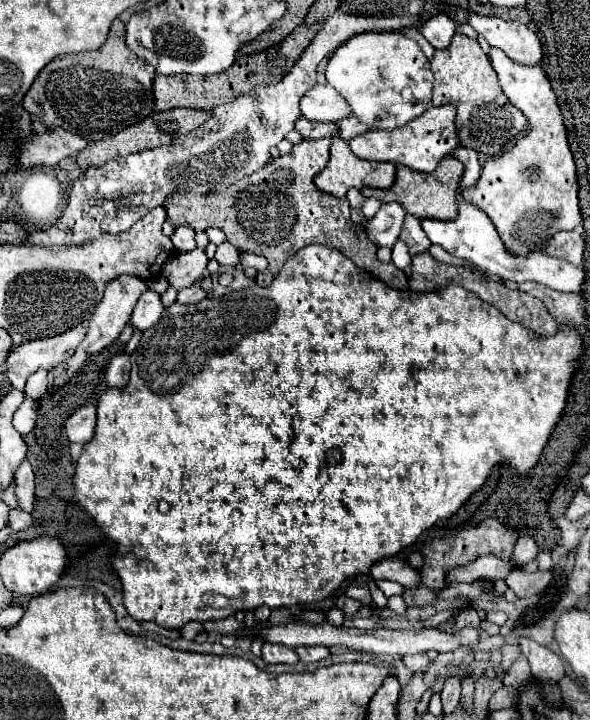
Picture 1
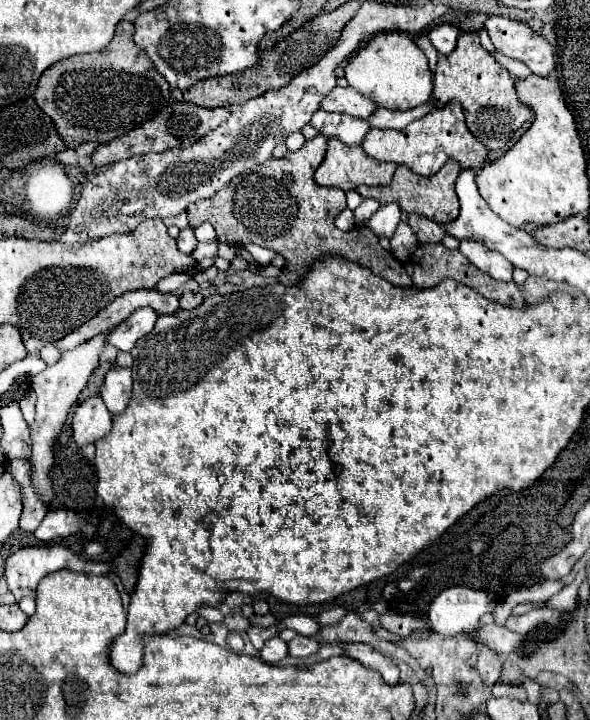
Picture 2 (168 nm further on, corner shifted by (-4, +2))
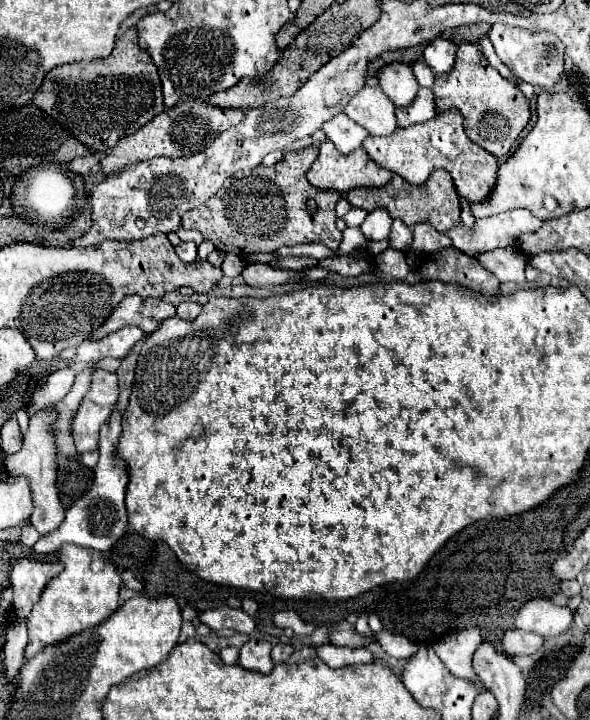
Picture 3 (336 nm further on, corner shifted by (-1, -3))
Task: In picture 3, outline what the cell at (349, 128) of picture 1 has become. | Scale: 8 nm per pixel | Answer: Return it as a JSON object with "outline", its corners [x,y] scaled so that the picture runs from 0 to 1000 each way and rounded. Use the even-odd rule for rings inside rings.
{"outline":[[[712,122],[705,136],[692,147],[671,150],[671,164],[678,178],[688,178],[708,169],[725,169],[736,161],[739,161],[739,150],[736,150],[736,131],[729,122]]]}

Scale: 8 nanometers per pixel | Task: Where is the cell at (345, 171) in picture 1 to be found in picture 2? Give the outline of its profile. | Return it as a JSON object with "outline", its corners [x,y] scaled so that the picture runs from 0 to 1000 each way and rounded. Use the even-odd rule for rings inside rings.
{"outline":[[[558,193],[558,204],[554,204],[554,215],[547,221],[547,226],[541,229],[541,235],[534,238],[534,251],[547,260],[575,260],[581,265],[602,263],[608,257],[625,257],[625,260],[639,260],[639,257],[659,257],[666,249],[673,229],[669,226],[646,226],[629,221],[612,204],[588,204],[581,201],[575,193]]]}

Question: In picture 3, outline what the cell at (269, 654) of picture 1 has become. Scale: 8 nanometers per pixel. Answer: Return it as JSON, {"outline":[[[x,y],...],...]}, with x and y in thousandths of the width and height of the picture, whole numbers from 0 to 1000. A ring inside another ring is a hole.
{"outline":[[[424,886],[407,900],[403,922],[410,922],[410,928],[417,928],[417,931],[454,936],[464,928],[464,919],[458,914],[458,900],[461,900],[461,894],[451,892],[447,886]]]}

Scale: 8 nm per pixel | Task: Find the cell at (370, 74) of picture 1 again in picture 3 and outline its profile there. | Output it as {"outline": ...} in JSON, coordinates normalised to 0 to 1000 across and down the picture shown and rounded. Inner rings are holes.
{"outline":[[[664,86],[644,97],[644,119],[654,131],[661,131],[661,139],[668,139],[675,150],[695,144],[712,122],[698,103],[698,94],[675,86]]]}

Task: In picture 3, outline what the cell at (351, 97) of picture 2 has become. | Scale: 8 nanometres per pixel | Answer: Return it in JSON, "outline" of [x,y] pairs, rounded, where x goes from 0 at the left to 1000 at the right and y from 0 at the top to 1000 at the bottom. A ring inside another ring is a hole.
{"outline":[[[620,119],[593,144],[586,147],[586,158],[610,175],[617,175],[627,189],[661,189],[675,169],[668,158],[668,142],[647,128],[644,119]]]}

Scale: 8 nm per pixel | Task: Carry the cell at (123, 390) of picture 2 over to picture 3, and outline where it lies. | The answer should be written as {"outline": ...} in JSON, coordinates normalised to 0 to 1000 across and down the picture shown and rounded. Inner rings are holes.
{"outline":[[[193,569],[190,581],[169,600],[169,619],[166,619],[169,639],[159,650],[159,672],[156,672],[153,683],[146,689],[139,689],[136,694],[129,694],[112,708],[112,722],[105,725],[105,731],[95,739],[71,744],[61,753],[61,758],[58,758],[61,769],[85,769],[88,764],[98,764],[105,756],[129,756],[139,761],[183,767],[214,742],[217,714],[214,714],[214,703],[210,703],[210,683],[214,683],[214,672],[217,672],[217,644],[197,631],[203,597],[207,597],[203,586],[207,586],[203,572]]]}

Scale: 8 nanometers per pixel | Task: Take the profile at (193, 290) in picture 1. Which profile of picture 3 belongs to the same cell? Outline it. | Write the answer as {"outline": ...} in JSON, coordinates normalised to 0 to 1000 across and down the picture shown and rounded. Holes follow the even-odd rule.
{"outline":[[[308,419],[302,425],[302,442],[308,444],[329,444],[342,433],[342,422],[336,419]]]}

